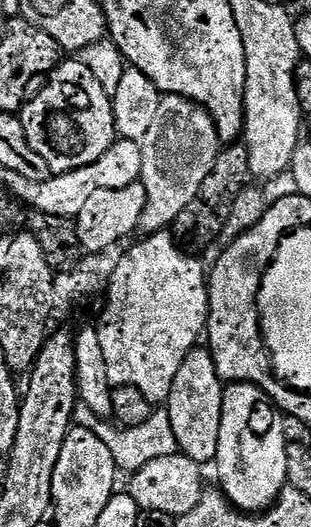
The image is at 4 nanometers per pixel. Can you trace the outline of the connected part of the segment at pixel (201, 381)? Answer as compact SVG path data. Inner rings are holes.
M197 347L186 355L166 402L179 452L201 467L207 467L208 464L211 466L218 455L225 388L212 354L207 348Z

